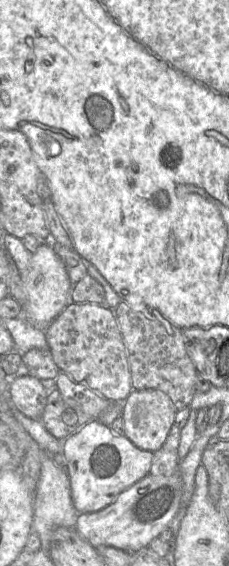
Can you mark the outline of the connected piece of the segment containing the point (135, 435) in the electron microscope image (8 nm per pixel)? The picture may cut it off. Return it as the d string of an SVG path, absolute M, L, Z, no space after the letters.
M157 389L134 390L123 403L122 418L124 435L138 448L155 452L167 439L172 425L175 423L177 409L164 392Z

